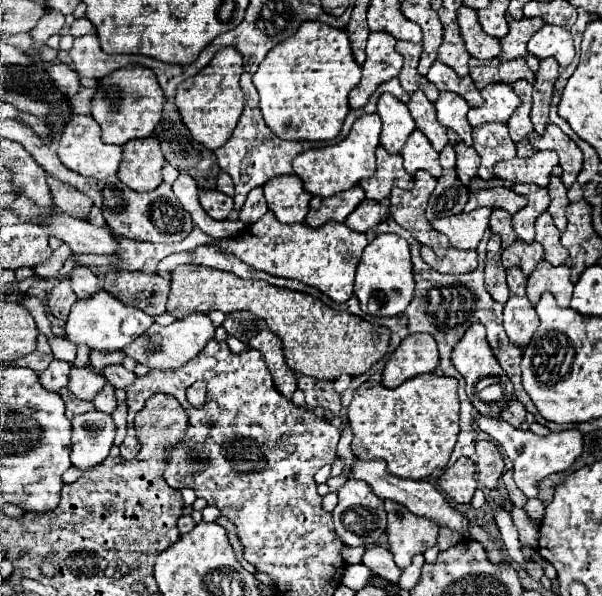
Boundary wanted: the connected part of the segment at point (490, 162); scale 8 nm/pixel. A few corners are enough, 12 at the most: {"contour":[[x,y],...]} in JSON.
{"contour":[[507,124],[473,128],[481,156],[479,178],[493,178],[499,160],[511,160],[515,146]]}

